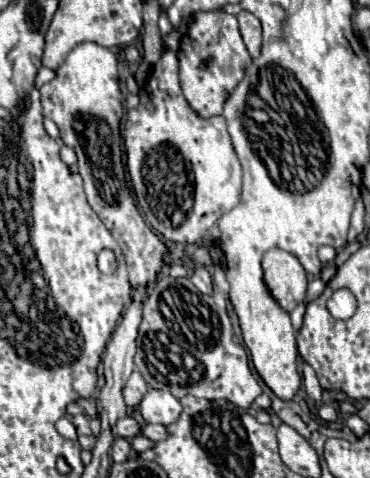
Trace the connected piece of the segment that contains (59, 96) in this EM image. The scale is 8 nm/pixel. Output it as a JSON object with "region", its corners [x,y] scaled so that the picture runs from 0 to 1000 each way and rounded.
{"region":[[[224,88],[186,109],[186,117],[154,142],[149,155],[149,167],[105,184],[116,238],[154,259],[165,293],[208,318],[208,343],[214,364],[230,381],[235,423],[262,444],[289,481],[305,490],[305,498],[322,506],[349,565],[349,590],[359,594],[359,603],[392,607],[435,565],[441,531],[451,519],[370,444],[365,423],[338,385],[322,280],[322,255],[332,243],[332,201],[322,188],[316,117],[295,100],[278,100],[257,88]]]}

